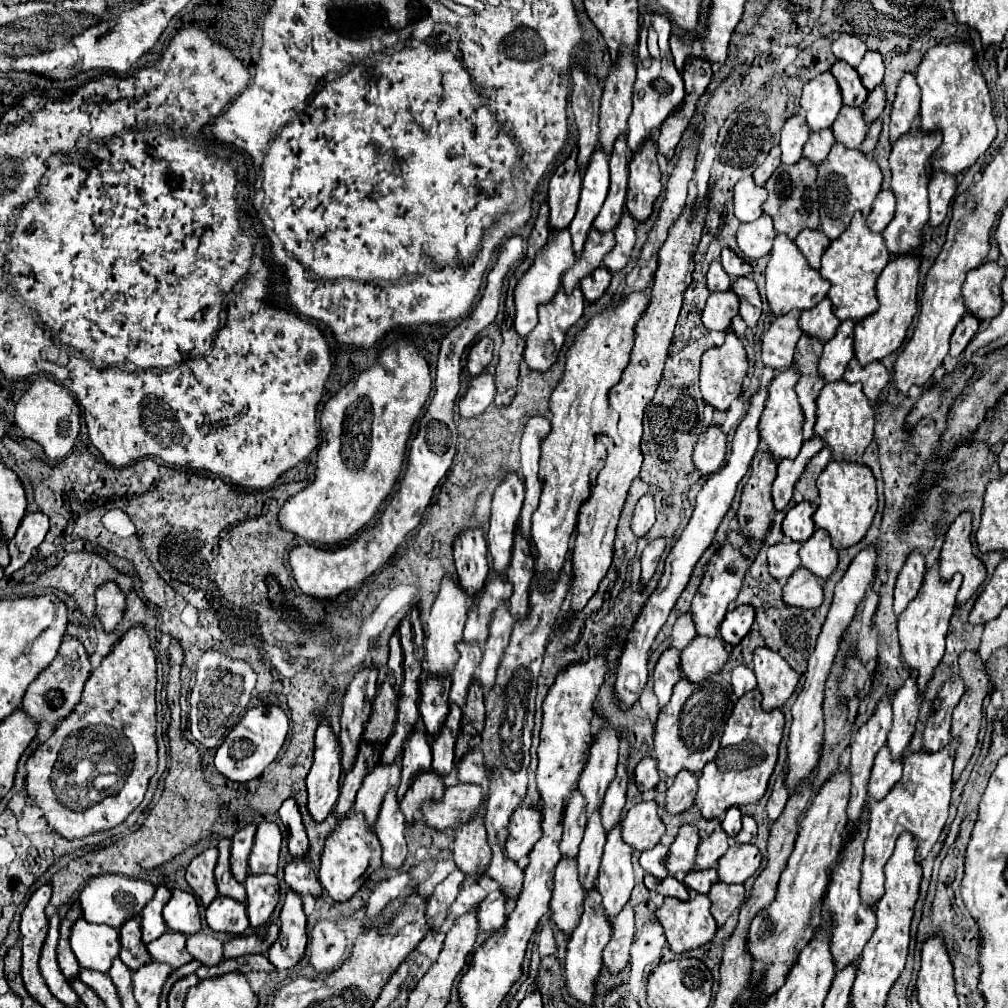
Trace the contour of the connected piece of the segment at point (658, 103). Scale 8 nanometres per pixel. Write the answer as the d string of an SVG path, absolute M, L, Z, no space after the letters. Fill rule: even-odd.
M655 13L647 21L643 21L643 27L639 31L637 79L635 79L635 87L633 87L633 111L631 111L629 129L627 129L627 143L629 143L631 151L637 151L647 137L655 135L655 131L659 131L663 119L667 119L671 115L671 111L683 103L683 97L685 97L683 79L681 79L681 73L677 71L677 67L673 65L673 55L671 55L671 49L667 43L669 35L671 35L671 21L661 13ZM649 21L653 23L653 27L659 35L659 49L661 49L659 59L651 57L647 51L647 25L649 25Z

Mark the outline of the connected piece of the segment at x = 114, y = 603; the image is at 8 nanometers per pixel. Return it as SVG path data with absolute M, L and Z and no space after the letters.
M103 583L97 589L97 619L103 629L111 633L115 625L121 621L125 609L125 595L119 591L115 583Z

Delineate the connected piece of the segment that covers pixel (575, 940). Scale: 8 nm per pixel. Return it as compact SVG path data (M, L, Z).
M597 889L589 891L585 897L585 911L581 915L581 921L577 925L577 929L573 931L569 943L567 943L567 955L565 955L565 983L567 983L567 991L573 999L577 999L579 1003L591 1007L593 1005L593 997L595 997L595 983L599 979L601 973L601 953L605 949L605 945L611 939L611 927L607 923L607 919L603 917L603 907L601 907L601 895L597 893Z

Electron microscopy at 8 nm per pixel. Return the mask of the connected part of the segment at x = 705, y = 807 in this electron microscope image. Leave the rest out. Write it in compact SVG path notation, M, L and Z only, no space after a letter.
M739 665L731 671L731 687L737 697L741 695L743 697L733 707L733 713L725 725L721 747L715 759L705 765L699 777L699 791L695 797L695 805L699 807L705 819L723 819L725 811L731 805L757 803L763 797L769 777L773 773L773 767L777 763L777 747L781 743L783 725L785 725L781 710L763 711L761 709L761 701L759 701L761 697L757 695L757 689L755 689L757 679L749 667Z

